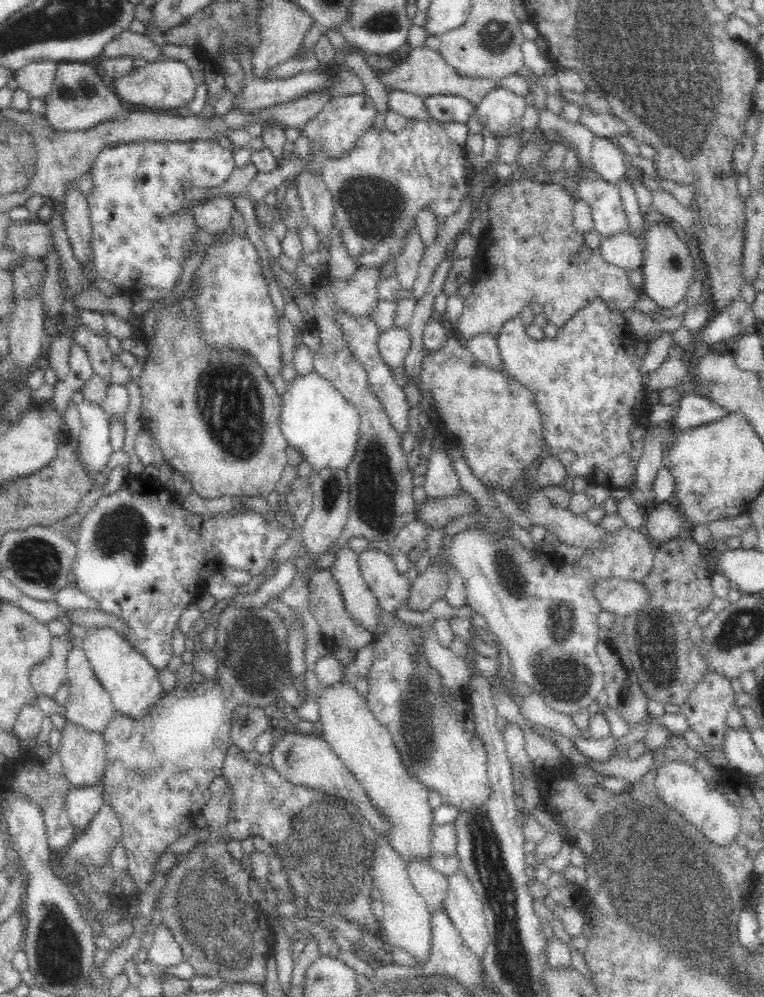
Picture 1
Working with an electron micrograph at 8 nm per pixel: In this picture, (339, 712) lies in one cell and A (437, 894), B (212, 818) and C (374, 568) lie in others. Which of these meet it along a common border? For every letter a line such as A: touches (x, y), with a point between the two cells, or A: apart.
A: touches (415, 858)
B: apart
C: apart

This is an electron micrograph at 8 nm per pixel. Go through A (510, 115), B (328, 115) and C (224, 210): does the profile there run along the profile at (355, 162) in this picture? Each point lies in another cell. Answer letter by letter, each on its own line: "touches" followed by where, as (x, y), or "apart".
A: touches (496, 132)
B: touches (351, 146)
C: apart

